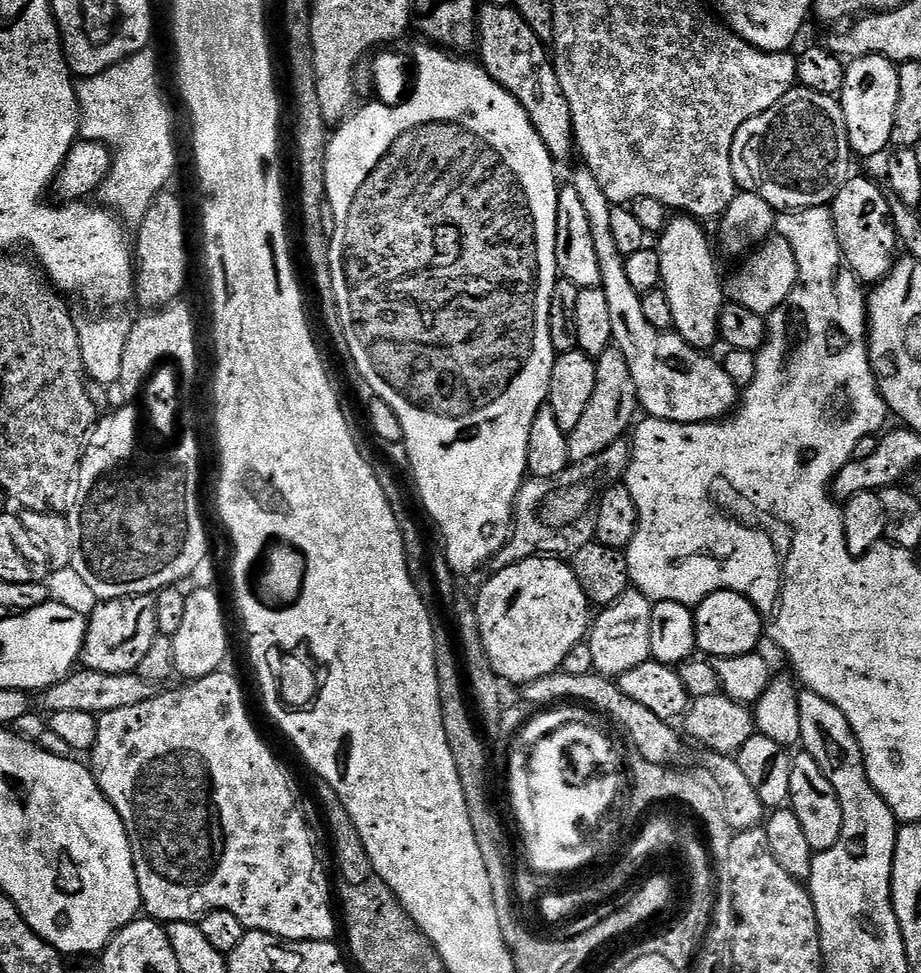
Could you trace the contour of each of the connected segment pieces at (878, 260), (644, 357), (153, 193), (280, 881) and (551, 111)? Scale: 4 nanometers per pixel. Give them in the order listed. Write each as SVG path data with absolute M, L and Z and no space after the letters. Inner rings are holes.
M856 174L842 186L830 205L838 242L844 251L844 262L864 286L876 286L884 281L898 259L898 237L888 205L889 193L881 188L874 181Z
M581 170L574 180L574 187L590 218L600 262L600 281L606 300L610 302L614 344L630 366L641 409L651 419L671 424L710 424L725 419L737 407L738 389L734 382L730 382L730 374L726 374L723 363L719 359L711 360L707 351L687 344L675 330L663 332L650 326L642 310L641 293L630 286L625 257L621 256L618 246L614 246L610 220L614 205L606 198L592 172Z
M152 50L139 52L137 56L123 60L120 64L114 65L113 68L108 68L107 71L98 76L89 76L81 79L76 86L76 97L80 102L80 136L86 140L94 140L97 144L104 144L112 150L114 157L112 161L112 173L108 176L108 181L104 184L104 187L100 189L98 193L99 199L104 199L102 201L103 207L115 212L121 220L127 222L129 225L133 224L132 226L139 225L146 218L146 214L152 204L160 197L160 193L171 185L168 183L171 182L172 175L176 172L176 132L172 129L172 112L168 109L168 100L164 97L163 90L160 89L160 64L156 61L155 54L152 53Z
M221 670L195 681L194 686L189 688L192 689L181 696L176 692L161 697L158 694L138 706L130 706L126 710L112 710L99 717L98 742L90 753L90 764L101 790L104 791L104 797L114 806L114 810L118 810L124 829L128 831L143 911L151 919L165 925L194 924L215 912L229 912L234 914L234 918L238 918L238 922L242 922L245 930L265 932L280 940L335 941L338 916L336 912L332 913L334 888L328 885L328 876L324 873L324 864L320 861L319 850L316 849L316 836L300 809L300 800L292 789L291 778L284 773L283 766L276 761L275 754L260 737L260 732L248 713L243 686L228 670Z
M508 6L508 8L481 7L478 12L478 38L478 53L480 52L484 58L482 67L490 74L490 78L494 78L494 82L498 82L514 98L518 98L518 102L531 118L533 126L538 130L538 134L553 160L557 162L568 160L571 158L572 152L574 156L574 149L577 145L570 102L566 100L562 82L558 82L553 57L550 55L549 49L548 52L544 49L547 48L545 41L540 40L538 34L534 34L534 30L530 30L526 18L522 18L512 6Z

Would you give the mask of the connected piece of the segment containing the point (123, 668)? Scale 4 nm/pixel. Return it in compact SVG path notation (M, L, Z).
M133 596L131 600L106 600L90 612L88 636L84 640L82 664L89 672L126 674L136 672L158 639L160 627L152 596Z

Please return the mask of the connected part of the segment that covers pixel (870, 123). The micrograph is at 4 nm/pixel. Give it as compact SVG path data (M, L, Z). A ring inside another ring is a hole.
M864 56L851 61L847 69L844 89L838 99L846 114L852 151L857 157L887 153L888 144L893 143L892 135L900 106L900 68L884 56Z

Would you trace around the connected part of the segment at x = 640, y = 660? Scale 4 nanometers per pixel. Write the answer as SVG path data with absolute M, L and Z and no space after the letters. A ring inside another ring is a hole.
M629 590L618 603L609 604L600 617L595 617L590 628L590 643L595 671L601 676L619 678L643 664L649 663L652 655L651 622L653 601L647 600L641 592Z

